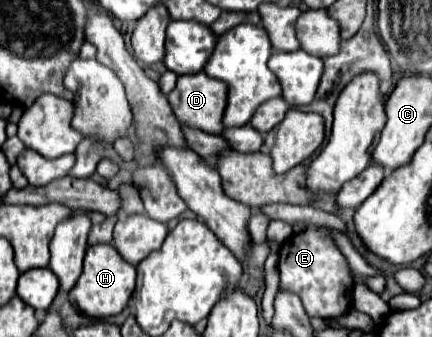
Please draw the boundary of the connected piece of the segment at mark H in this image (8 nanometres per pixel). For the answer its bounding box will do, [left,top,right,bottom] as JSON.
[69,244,135,318]

